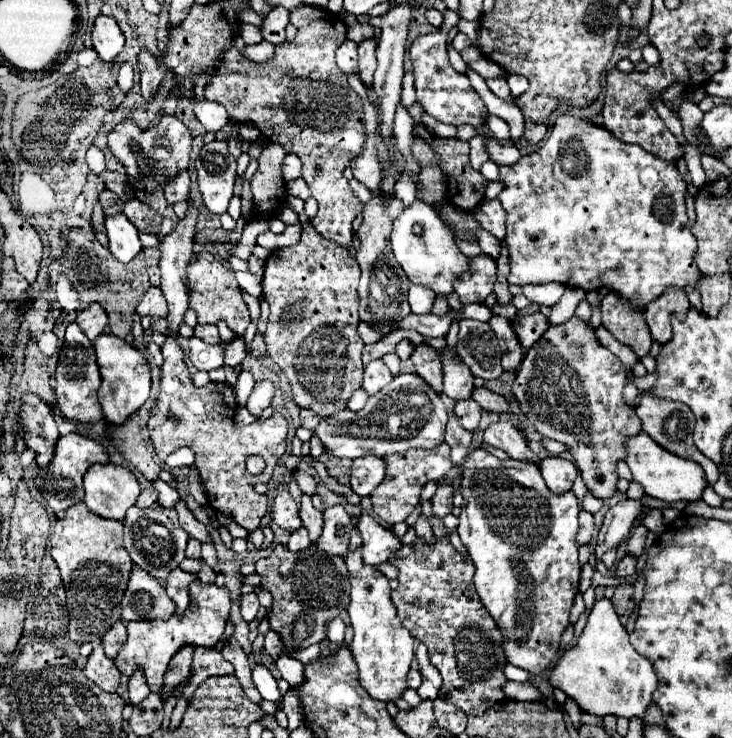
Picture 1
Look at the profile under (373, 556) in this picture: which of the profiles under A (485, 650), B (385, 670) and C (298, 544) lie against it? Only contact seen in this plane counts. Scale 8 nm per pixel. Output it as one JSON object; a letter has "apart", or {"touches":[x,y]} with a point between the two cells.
{"A":{"touches":[397,553]},"B":{"touches":[363,559]},"C":"apart"}

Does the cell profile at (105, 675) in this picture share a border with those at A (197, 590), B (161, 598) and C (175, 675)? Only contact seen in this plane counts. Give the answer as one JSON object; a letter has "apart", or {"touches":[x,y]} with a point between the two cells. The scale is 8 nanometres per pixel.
{"A":{"touches":[117,667]},"B":"apart","C":"apart"}

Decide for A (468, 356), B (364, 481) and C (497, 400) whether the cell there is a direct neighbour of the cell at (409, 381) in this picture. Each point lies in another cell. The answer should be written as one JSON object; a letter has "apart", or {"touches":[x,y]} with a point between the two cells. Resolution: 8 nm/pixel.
{"A":"apart","B":{"touches":[369,454]},"C":"apart"}

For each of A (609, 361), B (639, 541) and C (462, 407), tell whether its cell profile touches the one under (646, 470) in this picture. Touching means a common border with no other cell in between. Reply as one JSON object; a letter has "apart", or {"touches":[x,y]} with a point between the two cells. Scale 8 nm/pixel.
{"A":{"touches":[625,441]},"B":"apart","C":"apart"}

